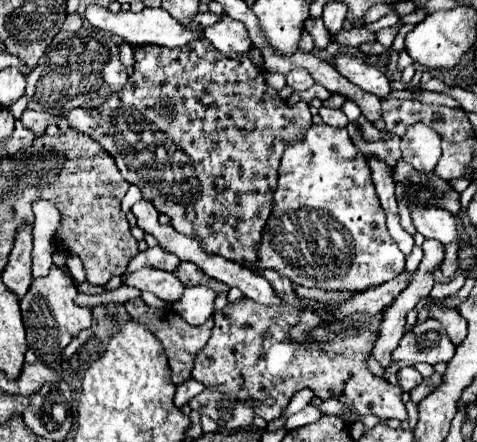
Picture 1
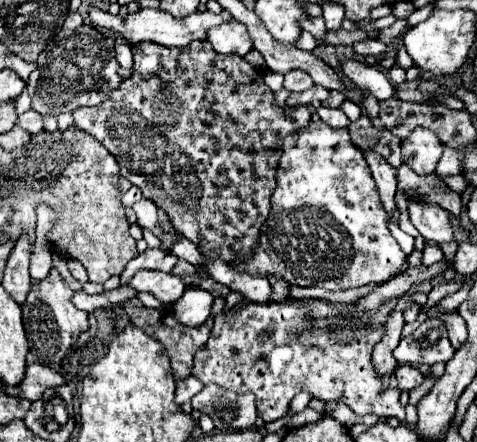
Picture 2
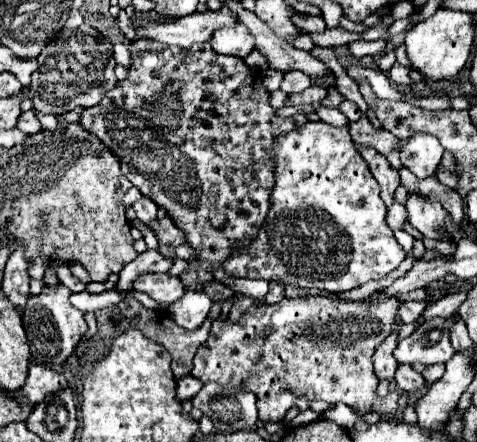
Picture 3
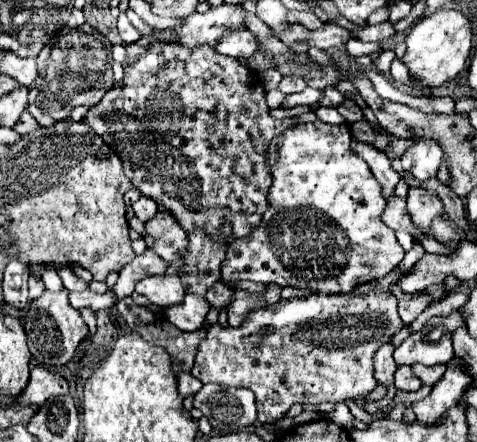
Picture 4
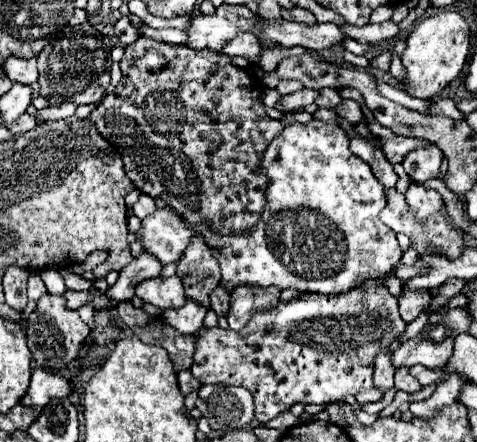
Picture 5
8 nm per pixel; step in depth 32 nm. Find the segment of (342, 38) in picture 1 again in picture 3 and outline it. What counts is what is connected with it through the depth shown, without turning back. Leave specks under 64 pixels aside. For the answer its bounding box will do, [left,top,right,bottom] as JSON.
[310,26,360,48]

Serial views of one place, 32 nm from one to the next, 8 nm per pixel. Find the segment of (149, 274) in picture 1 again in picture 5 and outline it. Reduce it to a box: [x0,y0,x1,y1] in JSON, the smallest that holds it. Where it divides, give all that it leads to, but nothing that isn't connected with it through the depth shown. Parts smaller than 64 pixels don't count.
[136,276,186,310]

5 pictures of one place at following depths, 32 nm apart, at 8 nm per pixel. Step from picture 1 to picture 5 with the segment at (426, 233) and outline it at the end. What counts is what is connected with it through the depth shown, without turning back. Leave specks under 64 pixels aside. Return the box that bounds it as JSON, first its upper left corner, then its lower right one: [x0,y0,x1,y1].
[406,182,444,220]

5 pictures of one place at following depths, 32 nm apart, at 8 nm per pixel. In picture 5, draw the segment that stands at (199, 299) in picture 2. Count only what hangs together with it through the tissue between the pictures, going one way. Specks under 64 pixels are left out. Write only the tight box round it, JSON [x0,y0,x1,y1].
[162,300,206,334]

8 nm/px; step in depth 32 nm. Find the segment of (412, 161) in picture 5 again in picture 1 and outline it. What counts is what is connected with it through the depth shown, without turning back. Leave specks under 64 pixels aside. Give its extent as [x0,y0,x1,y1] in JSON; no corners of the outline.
[400,124,442,172]

